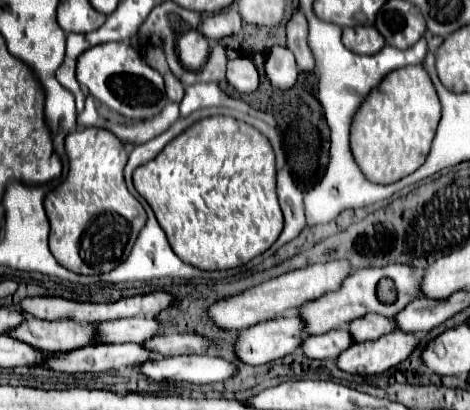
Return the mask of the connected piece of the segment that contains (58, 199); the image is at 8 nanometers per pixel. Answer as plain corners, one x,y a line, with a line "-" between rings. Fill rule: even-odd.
85,127
65,137
69,173
65,181
45,197
49,217
49,249
57,263
79,275
101,275
115,269
131,253
141,227
147,221
143,205
127,191
123,165
127,151
107,129

